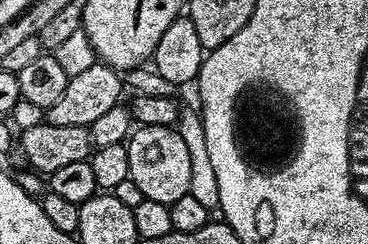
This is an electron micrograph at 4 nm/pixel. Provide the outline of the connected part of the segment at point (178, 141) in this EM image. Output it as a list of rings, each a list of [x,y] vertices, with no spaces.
[[[150,126],[137,127],[128,136],[126,143],[130,154],[130,174],[128,178],[142,190],[145,200],[173,204],[178,198],[189,195],[190,153],[175,127]]]

